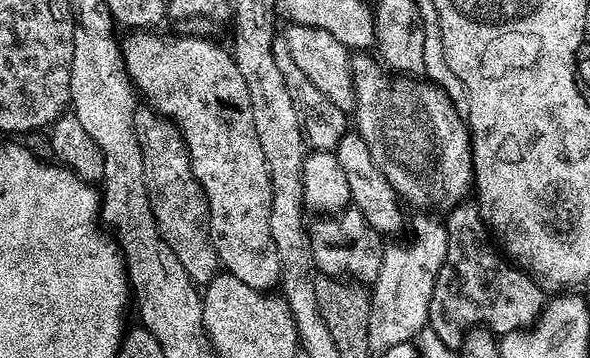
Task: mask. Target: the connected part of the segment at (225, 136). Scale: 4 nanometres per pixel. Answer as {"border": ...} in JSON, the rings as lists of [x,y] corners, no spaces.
{"border":[[[132,31],[120,45],[125,69],[139,96],[149,101],[159,116],[170,119],[179,129],[184,145],[189,151],[192,175],[208,197],[208,211],[211,214],[211,238],[217,251],[219,264],[233,277],[242,279],[246,287],[272,291],[281,284],[281,259],[278,247],[270,233],[272,183],[266,158],[254,125],[250,93],[246,80],[235,65],[233,54],[207,41],[204,35],[188,37],[167,37],[160,31]]]}

